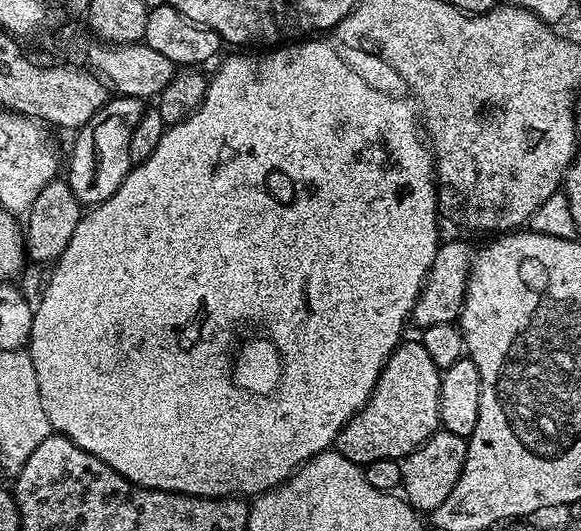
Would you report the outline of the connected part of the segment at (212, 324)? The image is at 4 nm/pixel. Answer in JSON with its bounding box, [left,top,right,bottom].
[27,36,439,498]

